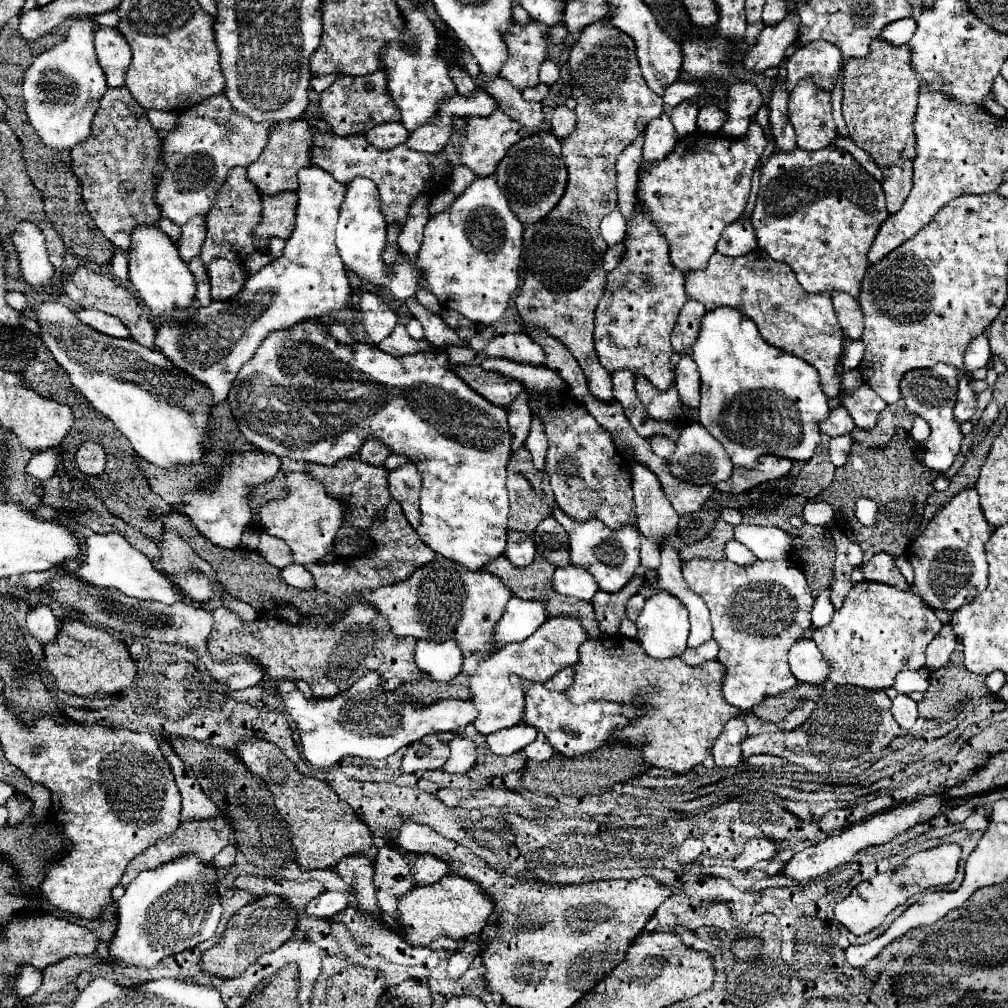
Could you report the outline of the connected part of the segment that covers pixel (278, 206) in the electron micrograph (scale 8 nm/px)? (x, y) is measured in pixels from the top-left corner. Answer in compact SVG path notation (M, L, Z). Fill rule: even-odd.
M280 192L280 194L262 194L262 220L252 230L254 246L258 252L270 252L270 238L288 240L294 230L294 214L296 212L296 194Z

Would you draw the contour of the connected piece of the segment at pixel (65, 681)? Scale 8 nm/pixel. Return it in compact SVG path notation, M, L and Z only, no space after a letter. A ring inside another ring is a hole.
M62 620L62 626L56 634L56 642L44 646L46 664L56 678L58 690L86 696L86 698L100 698L118 694L128 688L136 676L134 660L130 658L128 646L116 640L102 628L86 626L80 620Z

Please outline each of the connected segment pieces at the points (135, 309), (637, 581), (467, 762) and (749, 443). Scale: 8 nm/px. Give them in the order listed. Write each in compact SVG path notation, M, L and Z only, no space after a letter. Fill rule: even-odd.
M78 266L74 272L70 272L70 276L64 278L62 282L62 290L64 294L74 300L76 304L80 304L82 308L96 308L96 310L102 310L102 312L108 312L112 316L118 316L132 332L134 340L138 344L144 344L148 348L154 348L154 336L156 336L156 328L148 316L148 312L140 306L136 294L122 286L122 284L116 284L112 278L108 278L106 274L100 274L100 272L94 272L86 266Z
M638 570L638 574L632 578L632 582L628 582L628 586L624 586L624 590L608 594L608 592L598 592L592 598L594 610L596 610L596 620L600 630L604 630L608 636L618 634L618 626L620 622L626 618L626 600L630 596L634 596L642 586L644 586L644 570Z
M456 736L450 742L450 758L448 764L444 764L444 770L450 774L464 774L468 772L476 762L476 744Z
M734 308L704 314L690 356L702 376L698 422L726 448L736 466L752 468L764 454L804 462L812 458L820 442L818 424L830 414L816 368L770 346L750 318Z

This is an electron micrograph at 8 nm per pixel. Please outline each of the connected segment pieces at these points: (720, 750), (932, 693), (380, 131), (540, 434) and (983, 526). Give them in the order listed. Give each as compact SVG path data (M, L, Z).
M740 712L740 716L736 716L734 720L730 720L722 734L718 736L716 744L712 746L712 754L714 754L714 762L718 768L732 768L736 764L740 764L742 760L742 750L740 750L740 742L748 736L746 734L746 724L744 724L744 712Z
M958 640L950 662L940 670L930 672L928 690L924 692L924 700L918 702L918 712L922 718L942 718L962 700L980 698L986 694L984 676L968 672L962 658L962 644Z
M388 122L388 124L374 126L364 136L378 150L390 150L390 148L394 148L398 144L404 144L408 140L410 132L406 132L406 128L400 122Z
M534 416L532 418L532 428L526 440L526 448L532 454L532 464L538 472L544 470L544 458L546 458L546 434L544 434L544 426L542 422Z
M966 488L956 494L940 512L928 522L926 530L908 546L906 556L914 566L914 592L934 610L954 612L972 602L988 586L988 562L984 544L992 528L986 522L976 488Z

